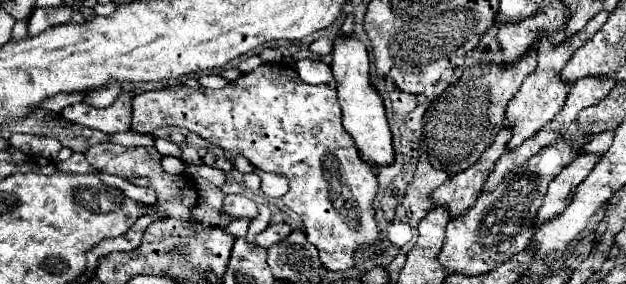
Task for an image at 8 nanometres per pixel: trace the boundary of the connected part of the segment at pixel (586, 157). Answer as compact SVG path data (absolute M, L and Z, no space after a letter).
M583 154L577 156L569 166L561 170L555 180L549 182L549 190L545 194L545 200L541 208L537 210L537 220L549 220L551 216L557 216L567 206L567 200L571 200L571 192L587 178L587 172L597 164L601 156L597 154Z

